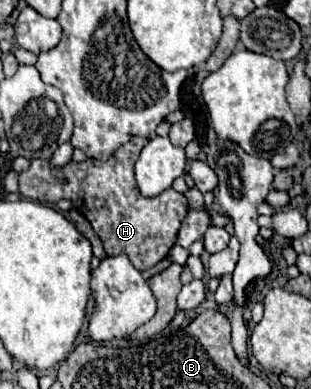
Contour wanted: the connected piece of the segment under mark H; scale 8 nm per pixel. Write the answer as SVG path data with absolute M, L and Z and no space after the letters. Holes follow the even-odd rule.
M134 137L108 161L70 161L62 169L52 169L48 159L32 159L30 167L20 173L20 195L42 203L56 203L60 199L72 201L102 239L106 255L126 253L138 271L150 269L162 261L176 243L178 229L188 213L188 203L186 197L172 187L152 199L140 195L134 179L134 163L146 143L148 139ZM64 179L68 183L62 183Z

